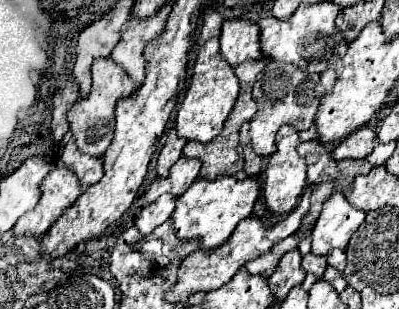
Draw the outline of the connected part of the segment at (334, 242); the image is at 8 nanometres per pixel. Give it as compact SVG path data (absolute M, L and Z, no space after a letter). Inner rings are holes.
M335 192L321 210L319 220L311 230L313 252L319 256L329 254L331 248L345 250L353 232L363 224L365 212L351 206L341 192Z

